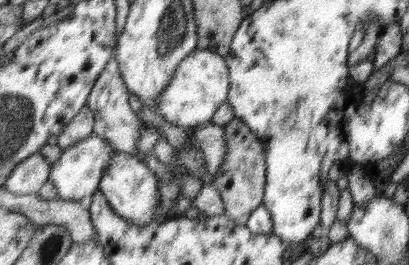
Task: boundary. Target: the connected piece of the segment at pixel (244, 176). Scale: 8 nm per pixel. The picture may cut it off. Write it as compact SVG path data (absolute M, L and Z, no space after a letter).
M234 118L224 125L224 141L226 141L226 156L213 176L213 185L218 189L224 203L224 215L236 223L246 224L250 214L262 206L265 189L265 157L264 144L258 141L256 134L242 122Z

